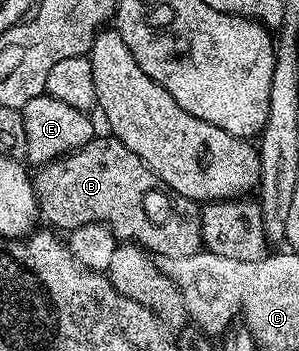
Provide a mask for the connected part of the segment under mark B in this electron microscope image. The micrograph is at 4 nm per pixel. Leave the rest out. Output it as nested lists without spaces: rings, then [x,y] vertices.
[[[113,135],[105,136],[95,136],[83,149],[75,149],[47,165],[37,166],[32,180],[41,220],[51,221],[46,223],[58,231],[69,231],[93,221],[101,222],[111,229],[119,242],[140,245],[147,253],[159,258],[187,257],[199,252],[203,248],[199,202],[172,191],[146,166],[140,155],[128,151],[128,147],[124,147],[124,143],[117,141]]]

